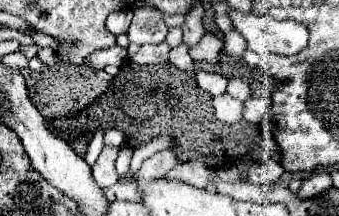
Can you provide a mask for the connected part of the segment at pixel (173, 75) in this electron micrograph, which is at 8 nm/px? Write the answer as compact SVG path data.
M128 61L92 105L78 111L74 117L56 119L52 125L56 135L62 139L82 139L84 133L90 135L98 129L118 127L126 137L138 133L142 145L154 135L168 133L176 141L172 149L180 161L202 161L214 169L230 167L238 157L246 155L242 151L254 141L254 131L248 123L220 123L214 117L210 101L212 95L198 87L194 75L188 75L170 63L136 65Z

